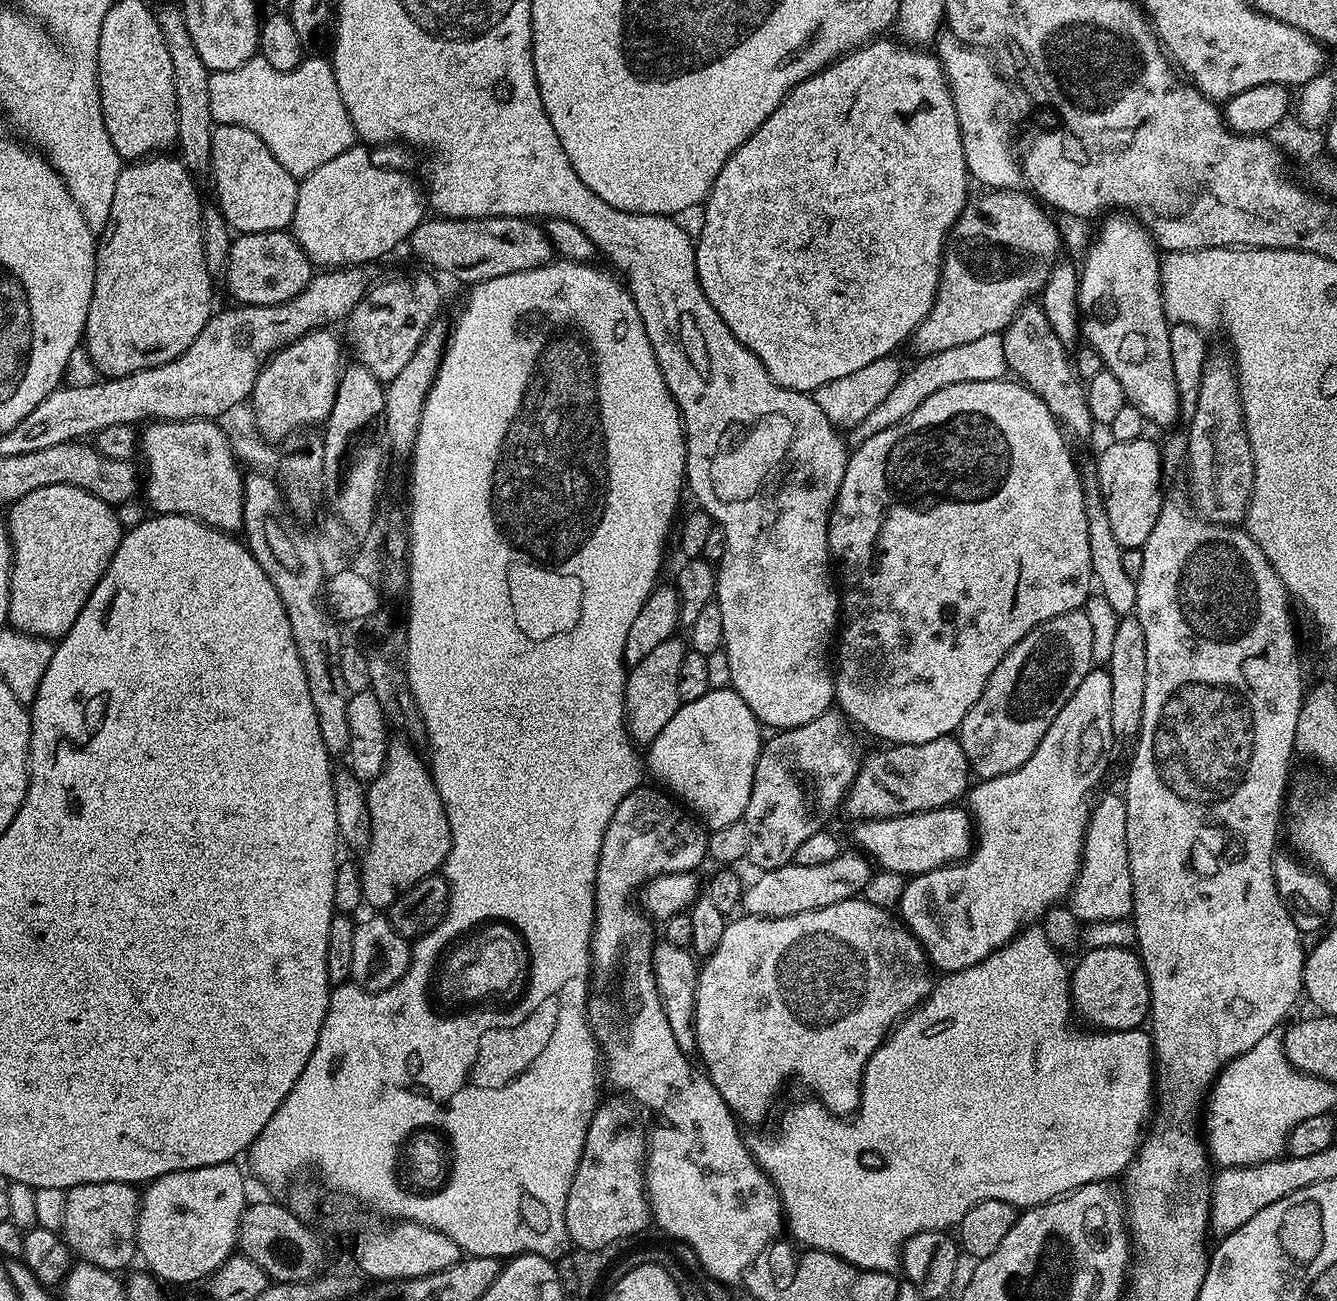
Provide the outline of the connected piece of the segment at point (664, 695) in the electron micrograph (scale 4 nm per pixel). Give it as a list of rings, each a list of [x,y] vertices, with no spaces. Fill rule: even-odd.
[[[673,638],[661,642],[642,662],[627,669],[624,681],[624,715],[628,721],[628,734],[637,745],[647,746],[658,738],[662,726],[674,718],[682,703],[678,694],[678,673],[686,651],[683,639]],[[681,640],[681,641],[680,641]]]

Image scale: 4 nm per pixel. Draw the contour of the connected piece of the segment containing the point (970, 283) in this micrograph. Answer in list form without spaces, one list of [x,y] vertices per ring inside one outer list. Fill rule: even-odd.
[[[984,190],[981,193],[981,196],[973,195],[969,199],[962,214],[956,219],[954,235],[944,246],[944,265],[940,268],[940,285],[936,291],[936,300],[932,304],[930,314],[926,314],[926,318],[916,327],[910,337],[910,344],[920,351],[918,353],[921,357],[938,354],[939,351],[949,350],[952,346],[962,346],[963,343],[977,341],[978,338],[987,335],[1003,333],[1004,329],[1008,327],[1008,323],[1020,313],[1025,304],[1029,303],[1030,298],[1039,297],[1040,291],[1046,286],[1046,278],[1050,278],[1053,266],[1058,263],[1059,256],[1056,255],[1059,254],[1060,243],[1062,243],[1060,229],[1057,221],[1055,219],[1052,221],[1048,217],[1049,209],[1035,195],[1024,190]]]

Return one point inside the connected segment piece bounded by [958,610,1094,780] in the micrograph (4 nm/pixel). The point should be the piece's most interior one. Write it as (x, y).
(1034, 681)

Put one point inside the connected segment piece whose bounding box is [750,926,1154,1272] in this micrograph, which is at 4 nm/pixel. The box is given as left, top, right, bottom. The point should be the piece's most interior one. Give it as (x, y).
(986, 1091)

